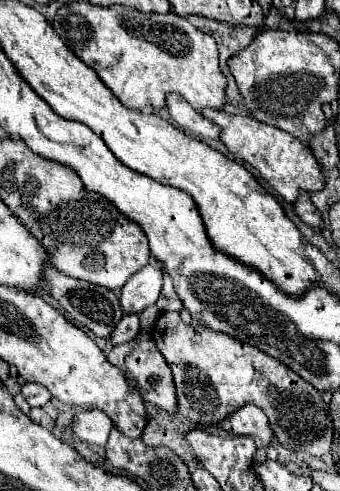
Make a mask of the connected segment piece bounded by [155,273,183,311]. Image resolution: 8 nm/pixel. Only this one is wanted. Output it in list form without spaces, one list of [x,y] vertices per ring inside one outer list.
[[[163,273],[163,289],[161,289],[161,295],[155,303],[161,311],[181,311],[181,299],[177,297],[175,289],[173,289],[173,283],[169,281],[169,275]]]

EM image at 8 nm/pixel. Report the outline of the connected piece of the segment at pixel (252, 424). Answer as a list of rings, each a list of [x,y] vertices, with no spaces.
[[[243,405],[241,409],[237,409],[235,413],[231,413],[229,417],[225,417],[223,421],[217,423],[219,429],[223,429],[225,433],[233,433],[233,435],[251,435],[251,437],[259,437],[266,444],[265,447],[258,449],[255,454],[254,462],[263,463],[267,460],[267,445],[273,437],[273,431],[269,429],[269,421],[265,417],[265,413],[257,407],[257,405]]]

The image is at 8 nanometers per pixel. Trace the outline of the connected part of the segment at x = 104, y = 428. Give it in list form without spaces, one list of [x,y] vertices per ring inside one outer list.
[[[89,409],[75,415],[73,433],[89,445],[103,447],[113,429],[113,421],[101,409]]]

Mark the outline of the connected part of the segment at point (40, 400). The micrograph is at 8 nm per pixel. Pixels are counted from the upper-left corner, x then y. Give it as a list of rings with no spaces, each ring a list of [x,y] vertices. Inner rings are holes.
[[[25,383],[21,387],[21,393],[25,397],[25,401],[31,405],[31,407],[43,407],[51,397],[49,397],[49,391],[41,385],[33,385],[33,383]]]

